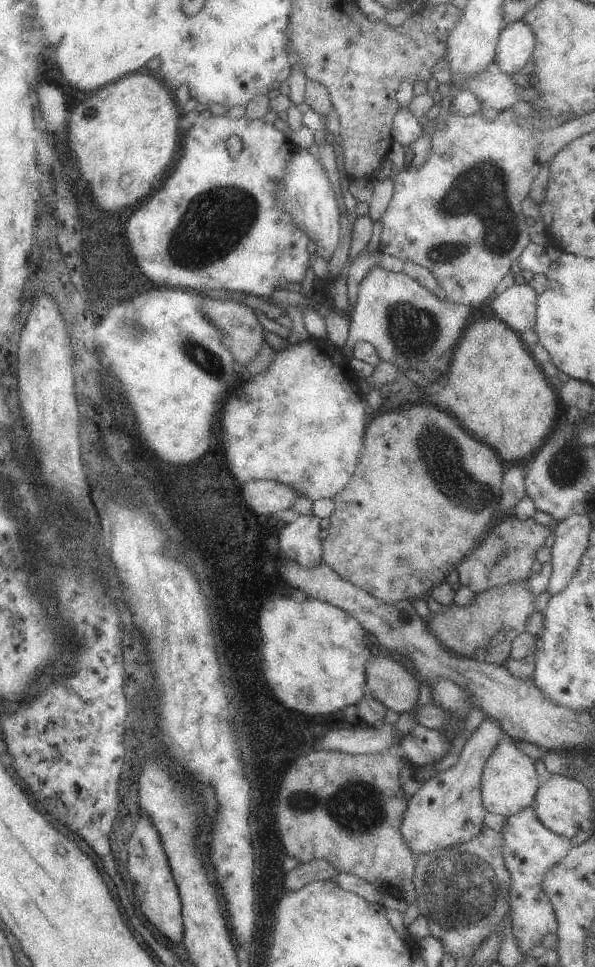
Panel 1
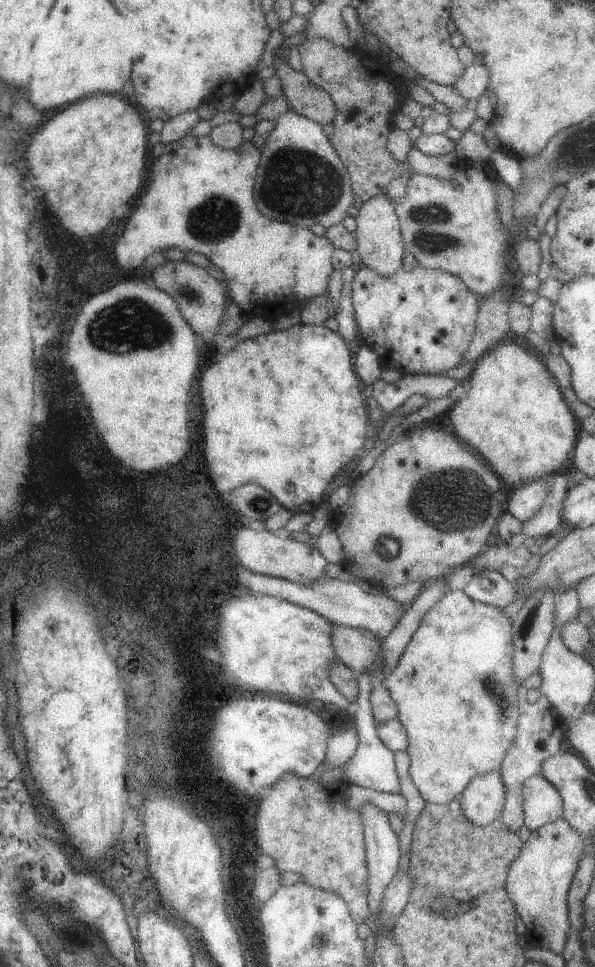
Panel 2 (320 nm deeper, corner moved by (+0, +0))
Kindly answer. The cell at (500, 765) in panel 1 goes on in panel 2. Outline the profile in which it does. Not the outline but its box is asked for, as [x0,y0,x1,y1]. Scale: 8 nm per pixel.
[459,771,503,827]

